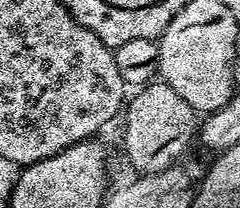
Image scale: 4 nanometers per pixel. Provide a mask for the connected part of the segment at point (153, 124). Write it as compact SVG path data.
M161 80L147 82L135 94L138 95L124 106L126 123L122 126L122 146L134 172L155 174L175 165L176 160L181 159L178 157L185 152L186 145L195 139L196 112L188 100L177 94L176 88Z

